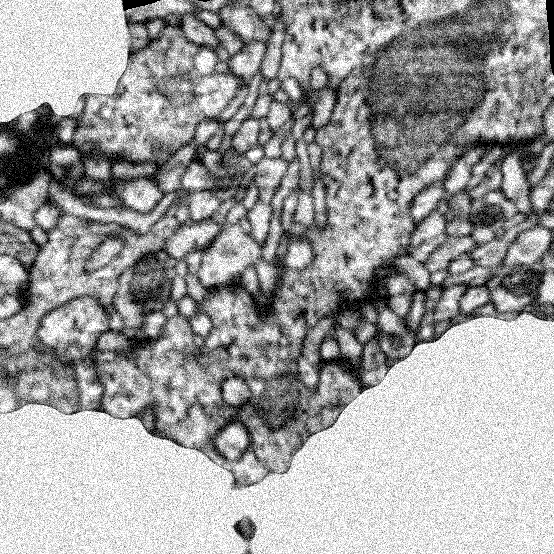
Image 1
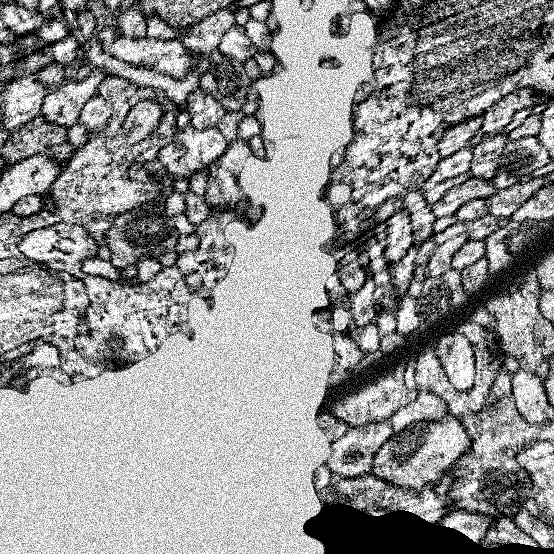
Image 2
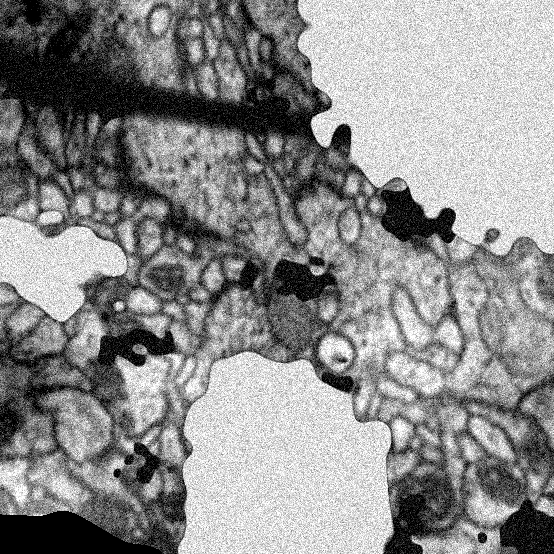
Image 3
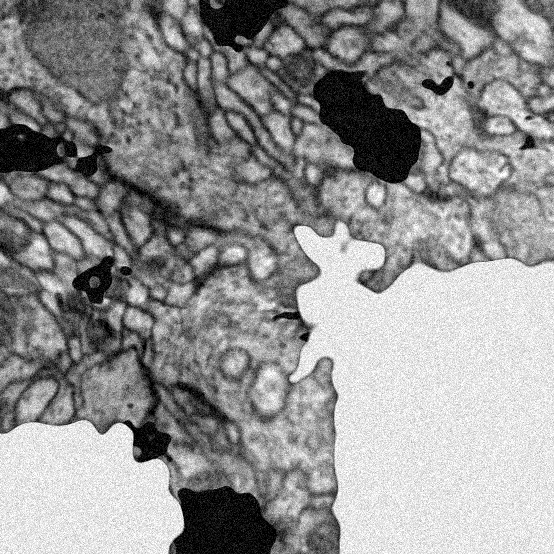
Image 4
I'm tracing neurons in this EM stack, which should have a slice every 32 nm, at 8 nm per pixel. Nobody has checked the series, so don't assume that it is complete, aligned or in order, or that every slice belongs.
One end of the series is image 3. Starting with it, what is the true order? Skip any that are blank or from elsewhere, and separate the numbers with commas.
3, 4, 1, 2

